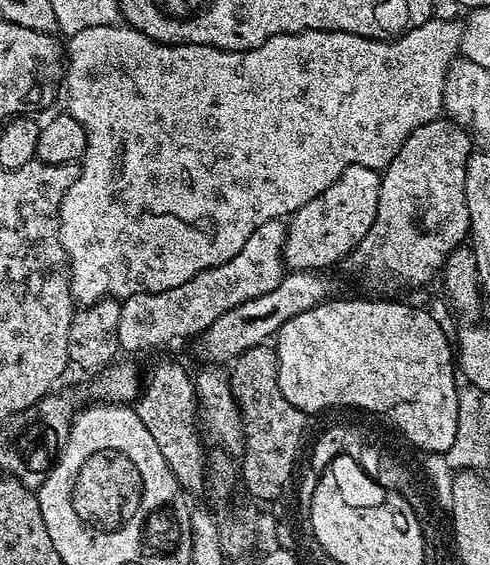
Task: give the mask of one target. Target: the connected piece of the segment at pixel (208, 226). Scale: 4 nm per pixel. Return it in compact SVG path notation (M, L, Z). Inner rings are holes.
M438 19L426 20L420 26L411 28L409 32L389 40L372 40L368 36L357 36L347 32L325 32L324 30L285 32L279 36L269 36L263 44L250 48L247 52L229 52L223 48L213 48L210 44L161 44L158 40L148 38L143 32L137 32L136 29L125 23L113 24L112 26L88 26L88 30L80 30L76 35L69 37L68 43L70 45L67 43L64 48L65 111L72 118L76 118L76 122L80 122L80 126L86 131L86 151L82 153L78 177L76 182L72 182L72 186L68 186L68 194L64 194L64 202L60 206L60 218L62 219L60 222L60 242L64 246L66 257L70 260L70 292L74 296L75 305L85 306L107 298L123 301L137 292L172 290L172 286L181 286L183 282L188 282L188 278L196 278L196 274L200 274L212 266L220 266L224 262L228 262L228 258L240 254L240 249L244 247L244 242L248 242L248 238L252 238L256 226L264 226L264 222L269 220L289 217L296 210L300 210L300 206L304 206L304 202L312 202L312 198L316 198L316 194L324 194L324 190L328 190L328 186L332 186L332 182L336 182L336 178L340 178L340 174L344 174L344 170L348 170L348 166L363 164L369 168L385 169L386 165L392 162L392 158L396 158L396 154L402 149L406 139L410 137L410 132L428 122L439 119L443 115L442 103L446 93L446 76L450 73L451 64L459 59L463 25L459 22L457 24L454 20Z

